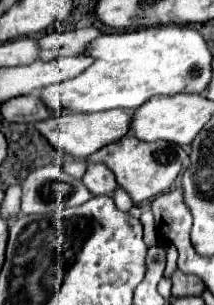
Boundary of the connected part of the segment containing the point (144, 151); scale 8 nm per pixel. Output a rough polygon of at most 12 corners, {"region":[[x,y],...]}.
{"region":[[127,134],[87,158],[105,164],[133,204],[165,192],[179,146]]}

